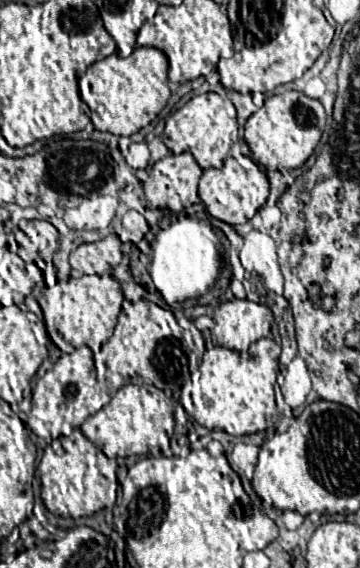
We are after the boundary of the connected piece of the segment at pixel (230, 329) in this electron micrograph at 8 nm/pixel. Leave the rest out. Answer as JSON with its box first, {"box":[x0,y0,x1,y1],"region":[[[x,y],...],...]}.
{"box":[211,298,274,352],"region":[[[234,298],[234,300],[224,302],[216,308],[214,322],[216,322],[216,326],[211,331],[211,338],[215,345],[224,346],[234,352],[246,352],[250,348],[250,344],[254,344],[256,340],[270,336],[274,316],[272,316],[270,308],[264,304],[254,304],[250,300]]]}

